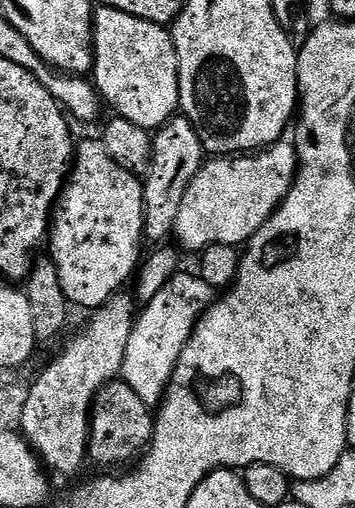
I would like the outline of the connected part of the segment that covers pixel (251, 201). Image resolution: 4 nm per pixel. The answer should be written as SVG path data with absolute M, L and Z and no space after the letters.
M279 142L271 144L253 154L239 154L233 158L210 158L192 178L188 190L184 190L184 202L180 202L180 214L176 214L176 226L173 235L179 249L200 254L208 246L223 244L238 248L250 243L250 240L272 214L284 202L288 190L292 190L294 177L298 174L298 150L293 143Z

